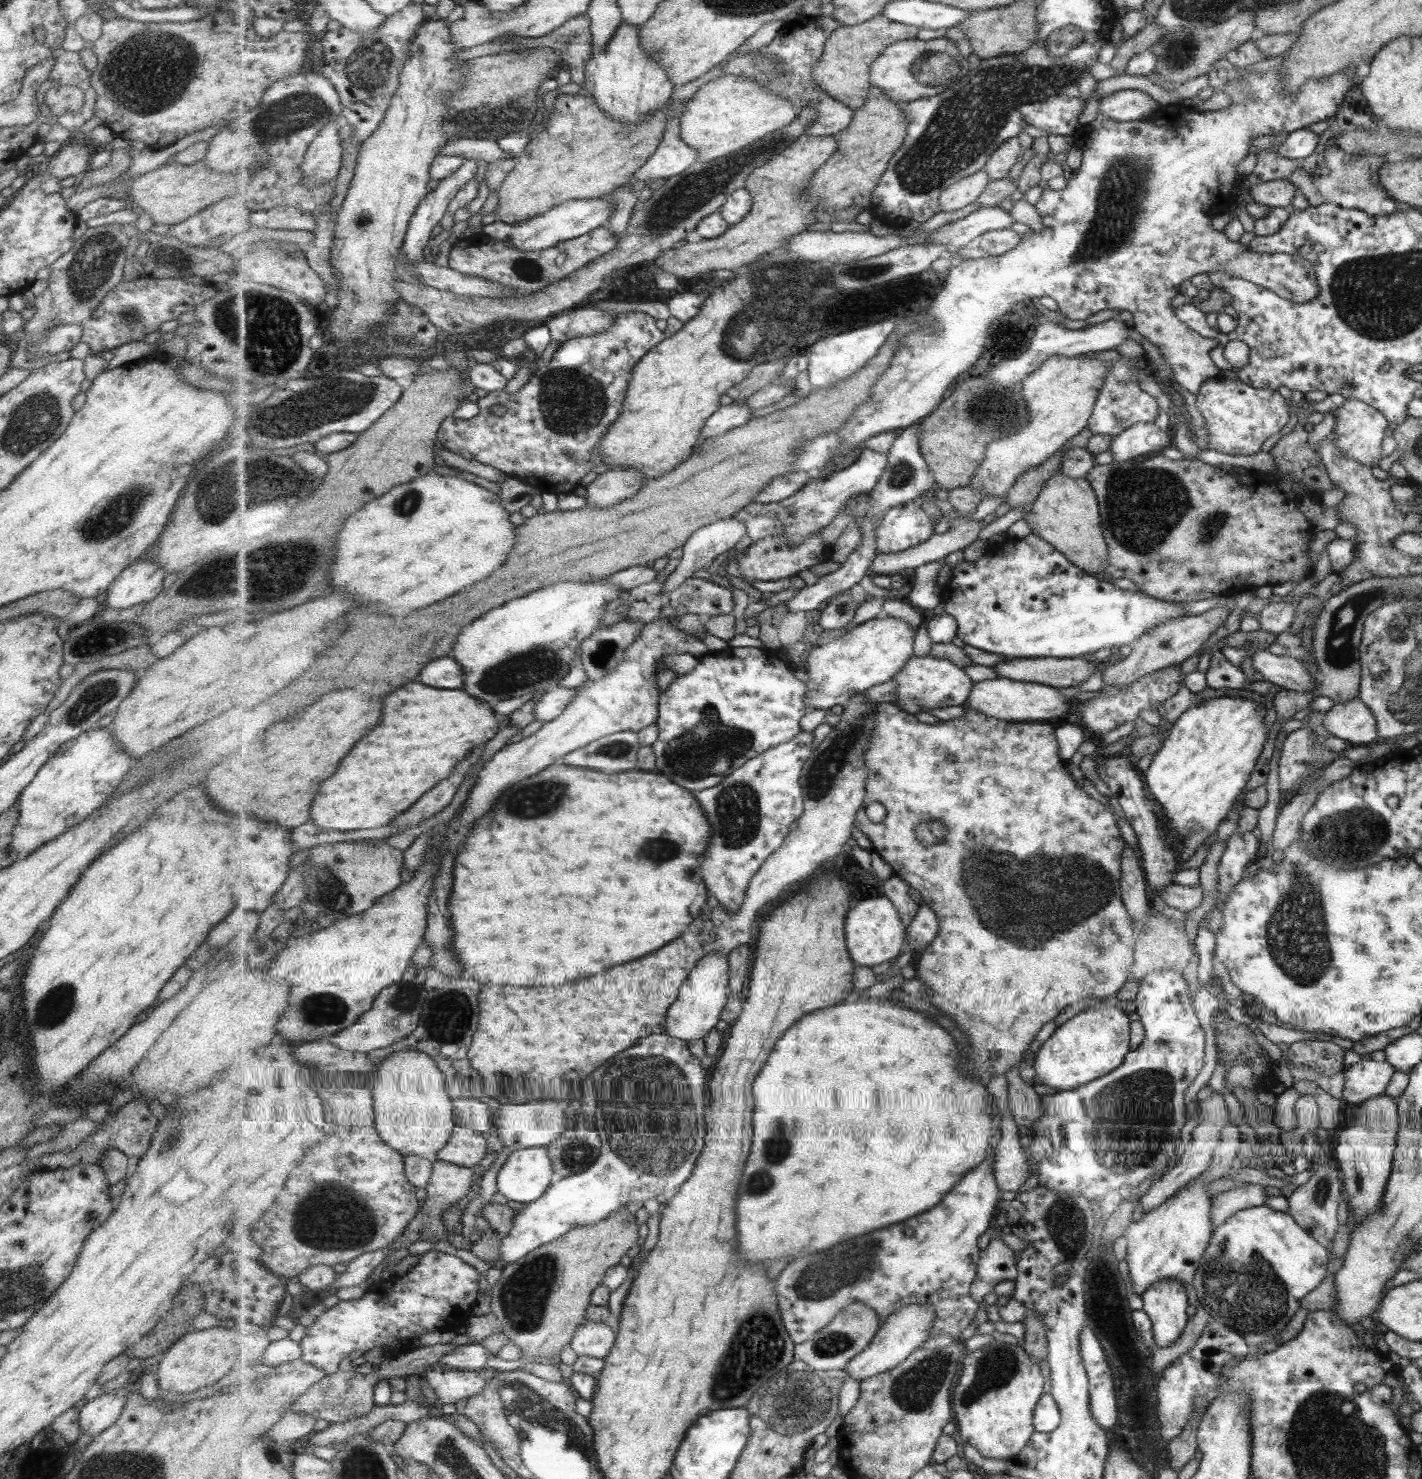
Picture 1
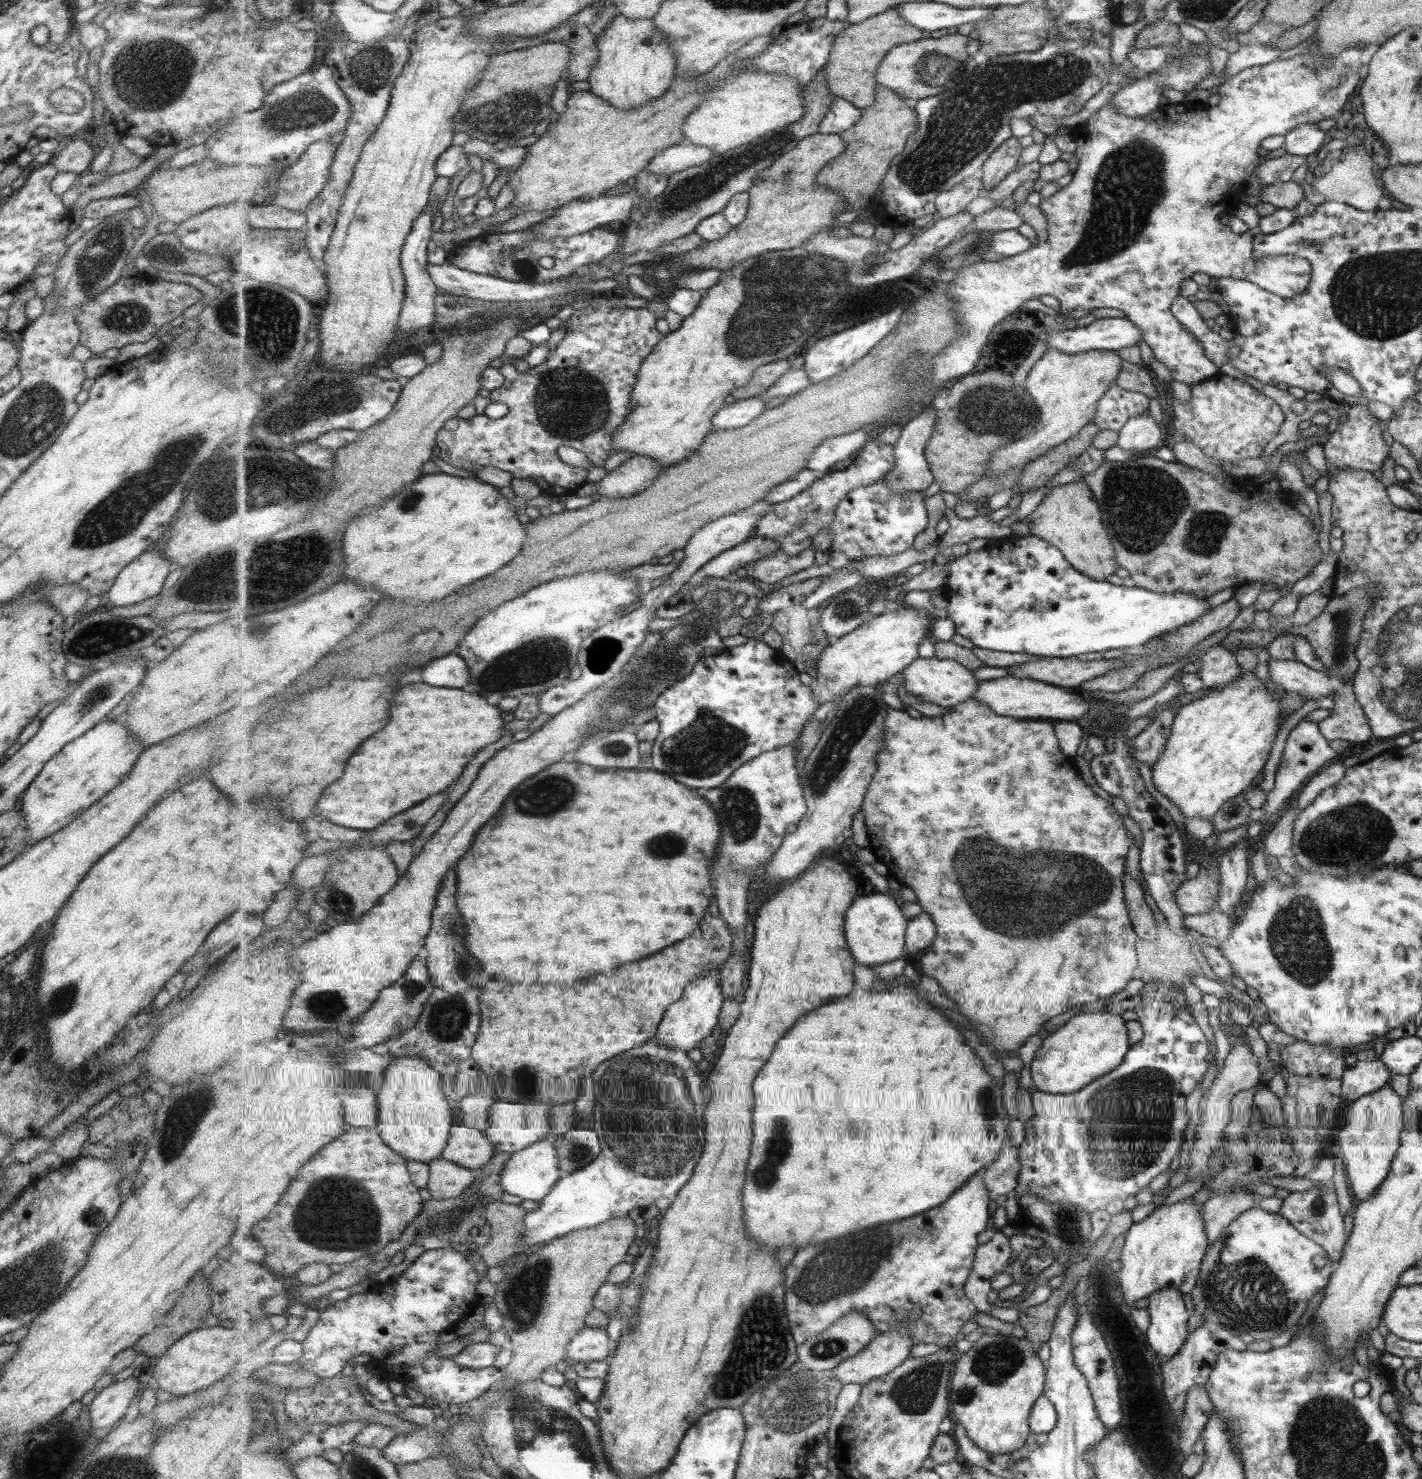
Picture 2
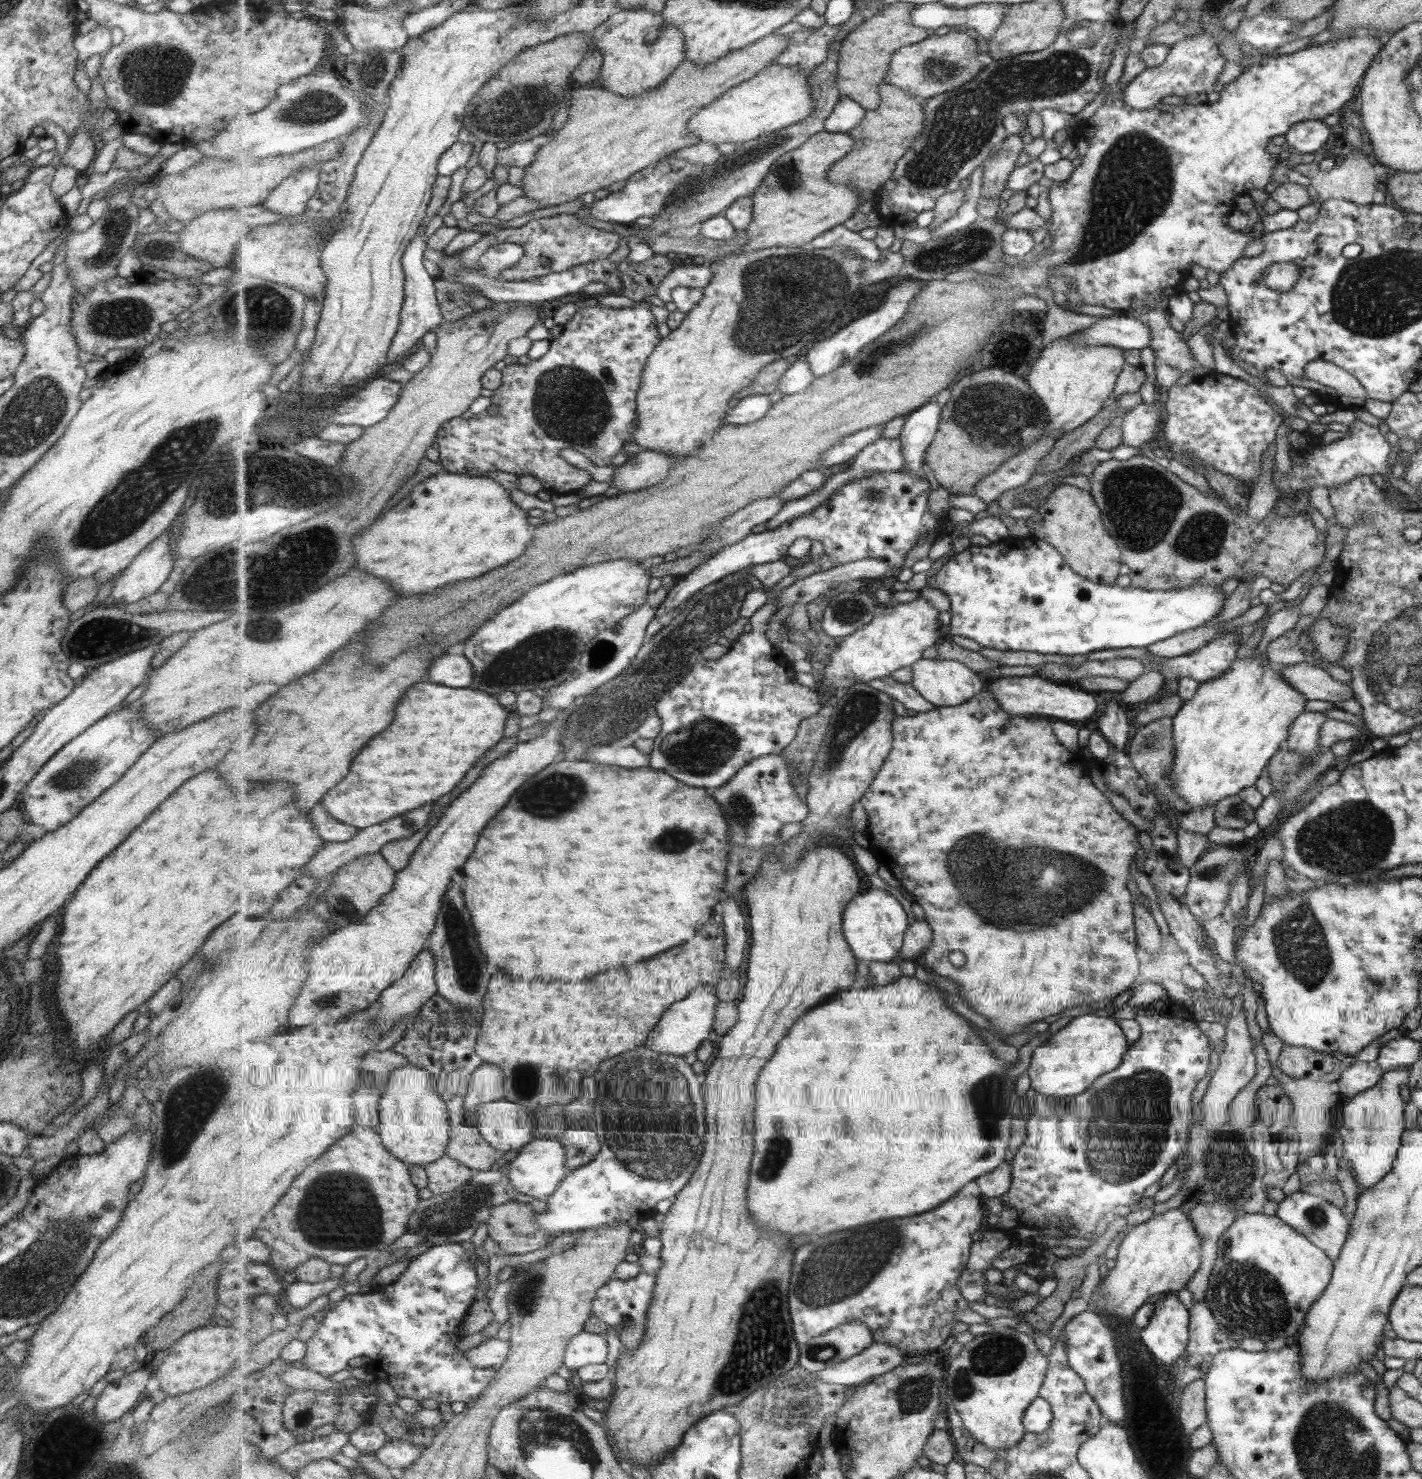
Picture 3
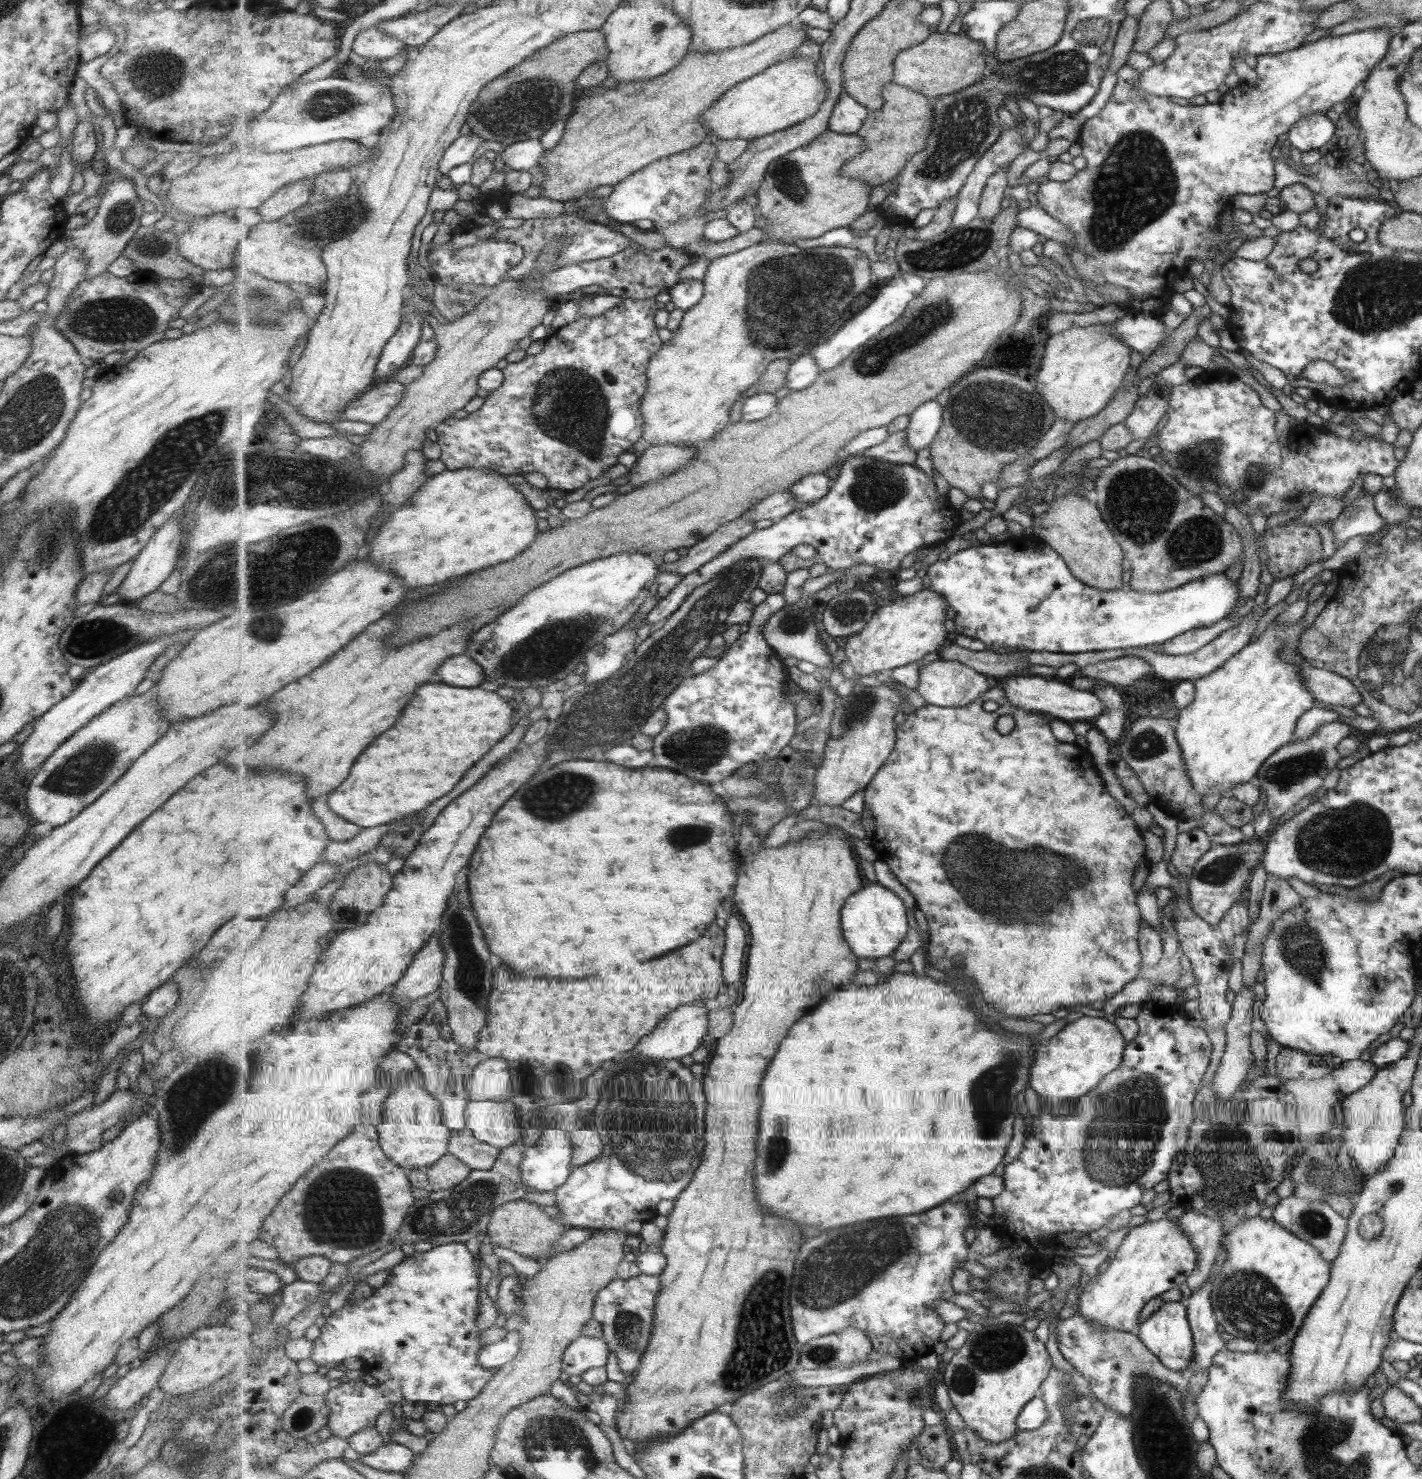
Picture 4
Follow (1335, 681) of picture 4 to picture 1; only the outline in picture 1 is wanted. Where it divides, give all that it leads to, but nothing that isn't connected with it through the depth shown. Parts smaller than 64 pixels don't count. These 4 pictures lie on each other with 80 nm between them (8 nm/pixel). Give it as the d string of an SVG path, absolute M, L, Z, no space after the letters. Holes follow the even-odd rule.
M1266 649L1251 653L1251 664L1255 671L1280 689L1310 693L1318 682L1308 673L1300 661L1289 655L1275 656Z

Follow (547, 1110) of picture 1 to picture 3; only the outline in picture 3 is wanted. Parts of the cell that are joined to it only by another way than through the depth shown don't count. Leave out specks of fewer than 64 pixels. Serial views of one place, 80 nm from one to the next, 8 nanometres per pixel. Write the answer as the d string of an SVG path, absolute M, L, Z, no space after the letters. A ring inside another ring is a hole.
M507 1099L483 1103L476 1108L476 1127L480 1129L481 1136L498 1151L521 1150L535 1140L531 1133L535 1129L533 1111L534 1108Z

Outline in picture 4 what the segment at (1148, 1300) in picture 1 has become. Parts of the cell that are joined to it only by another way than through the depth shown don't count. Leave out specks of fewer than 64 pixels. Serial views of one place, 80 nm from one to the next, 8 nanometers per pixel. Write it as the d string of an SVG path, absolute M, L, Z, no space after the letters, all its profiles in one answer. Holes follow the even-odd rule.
M1164 1302L1147 1319L1142 1318L1136 1337L1157 1357L1160 1364L1173 1372L1180 1373L1189 1368L1194 1358L1192 1331L1188 1324L1187 1305L1180 1302Z

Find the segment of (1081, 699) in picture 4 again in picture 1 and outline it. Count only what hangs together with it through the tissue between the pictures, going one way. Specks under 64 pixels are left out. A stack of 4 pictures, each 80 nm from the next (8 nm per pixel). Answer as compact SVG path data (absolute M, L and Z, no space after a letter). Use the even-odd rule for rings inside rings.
M996 678L997 680L986 679L976 682L967 705L986 715L1011 722L1048 722L1049 718L1066 716L1073 708L1073 704L1068 705L1067 697L1061 696L1055 688L1008 678Z

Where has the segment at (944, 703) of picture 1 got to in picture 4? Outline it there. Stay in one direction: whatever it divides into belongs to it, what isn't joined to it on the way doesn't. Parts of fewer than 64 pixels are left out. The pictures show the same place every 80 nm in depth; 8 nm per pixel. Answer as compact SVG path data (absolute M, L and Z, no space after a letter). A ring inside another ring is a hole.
M937 658L935 661L921 667L920 683L917 691L928 702L929 705L953 708L969 706L981 698L982 694L989 692L989 678L987 675L977 672L977 669L960 661L945 660Z

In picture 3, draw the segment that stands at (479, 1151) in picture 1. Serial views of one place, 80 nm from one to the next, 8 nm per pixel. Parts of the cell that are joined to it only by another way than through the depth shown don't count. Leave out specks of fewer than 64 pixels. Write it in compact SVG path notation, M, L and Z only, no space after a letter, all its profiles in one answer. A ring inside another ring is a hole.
M469 1123L452 1128L452 1134L446 1154L475 1172L491 1171L493 1164L505 1156L505 1151L493 1148L493 1145L481 1136L480 1129Z

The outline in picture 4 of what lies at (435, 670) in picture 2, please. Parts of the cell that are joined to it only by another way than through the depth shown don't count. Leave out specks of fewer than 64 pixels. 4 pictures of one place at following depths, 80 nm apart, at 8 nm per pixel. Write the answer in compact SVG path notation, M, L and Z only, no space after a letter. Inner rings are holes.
M469 654L453 656L441 666L441 678L445 684L475 688L486 680L484 668Z

